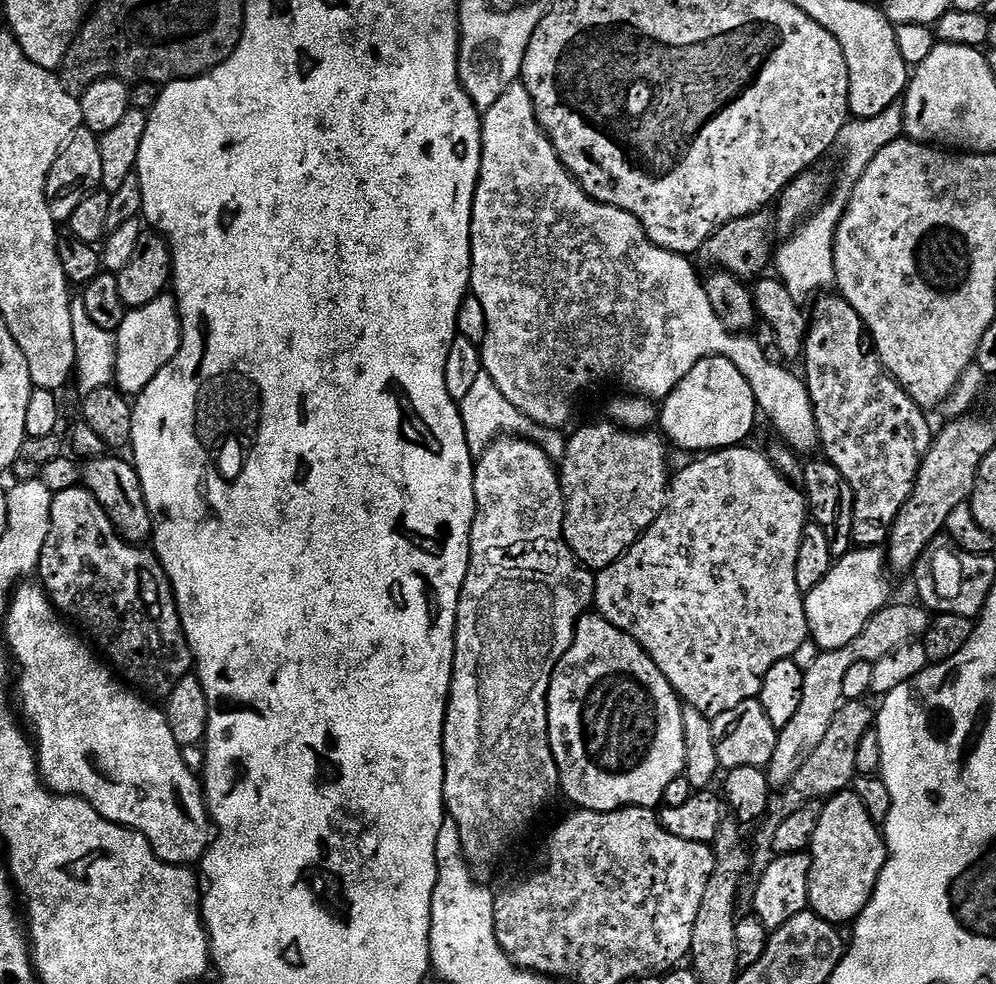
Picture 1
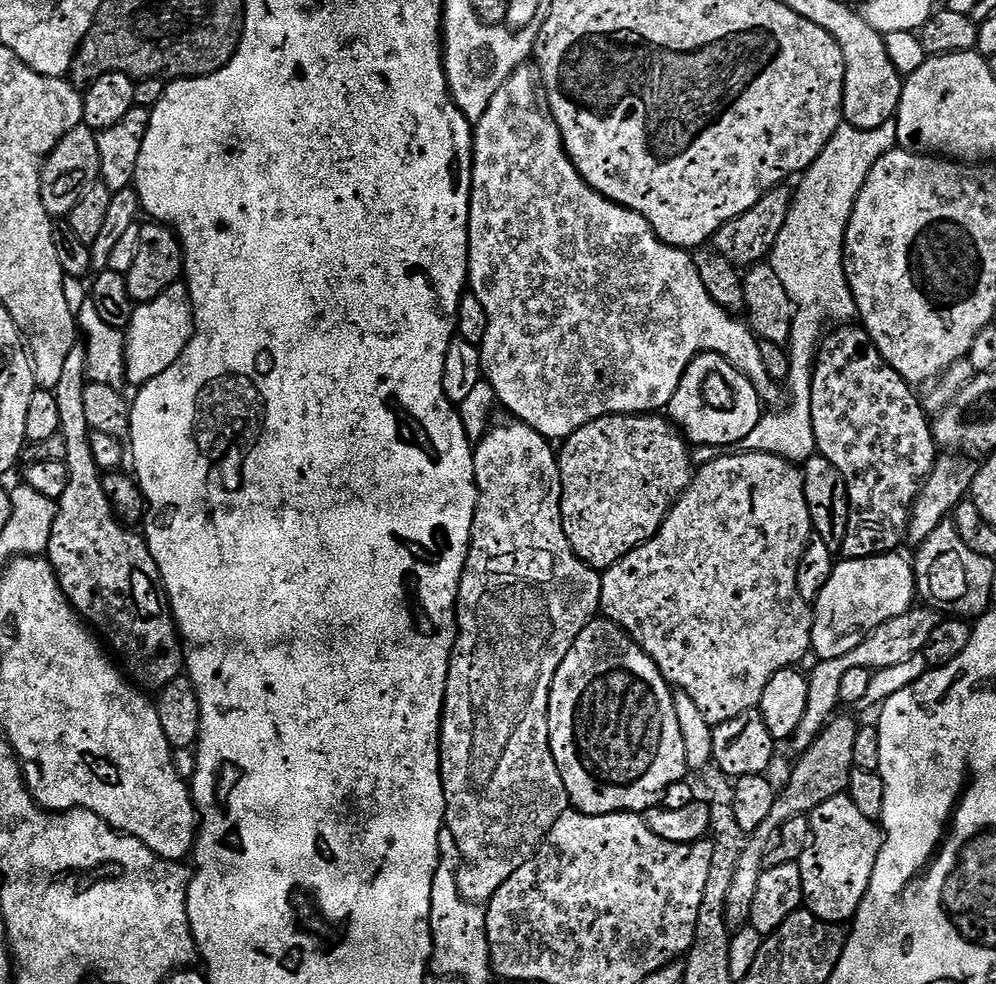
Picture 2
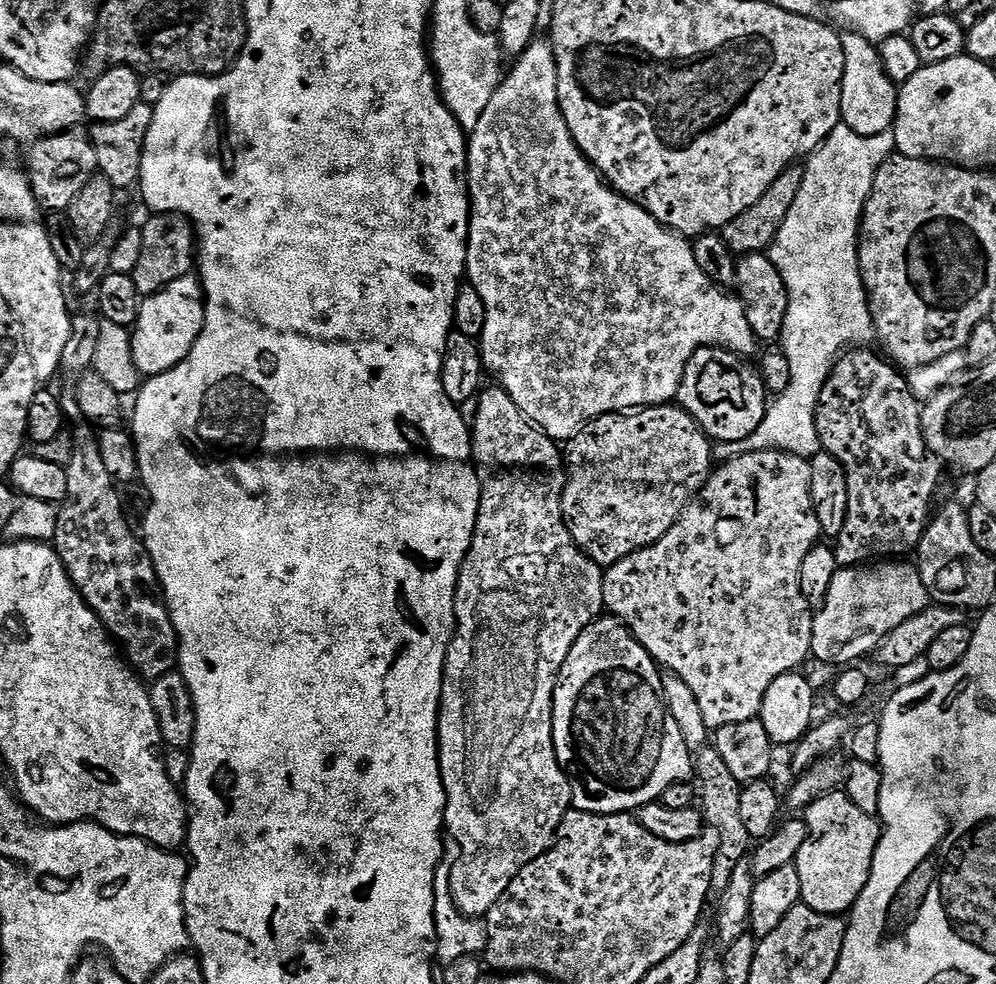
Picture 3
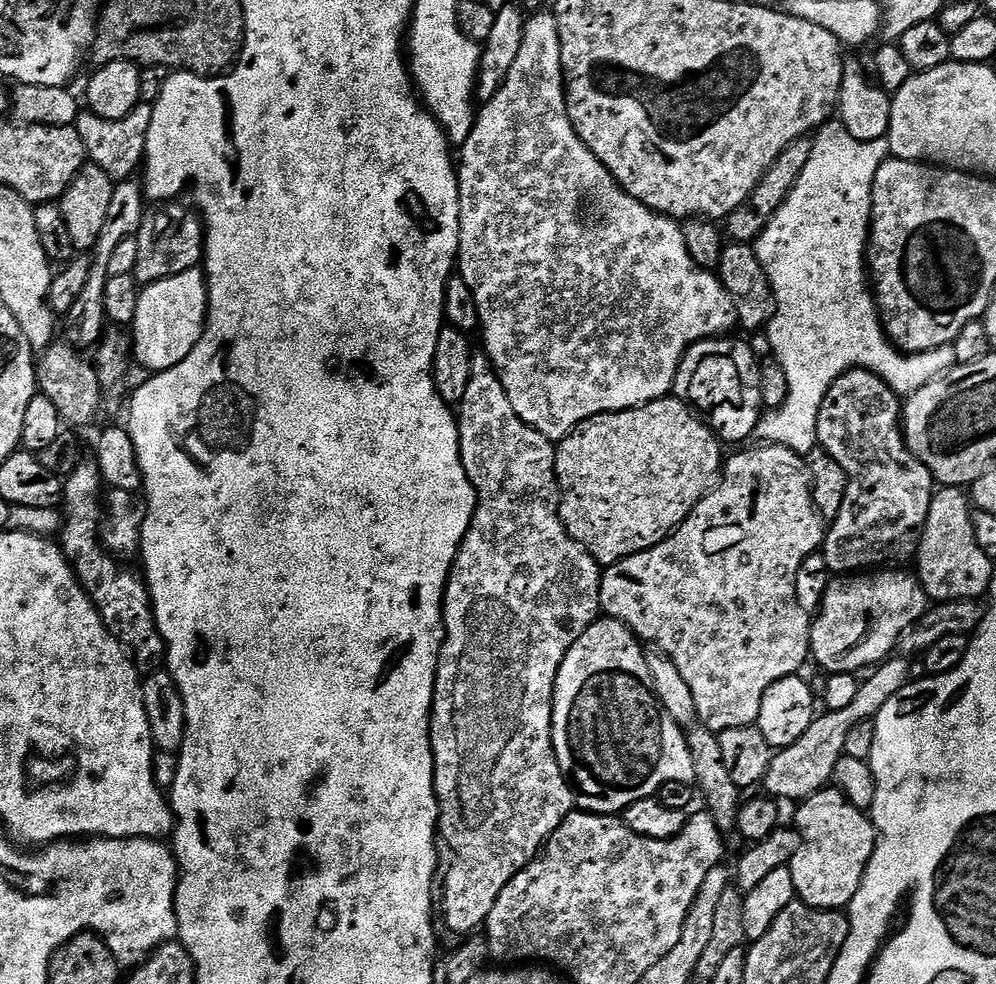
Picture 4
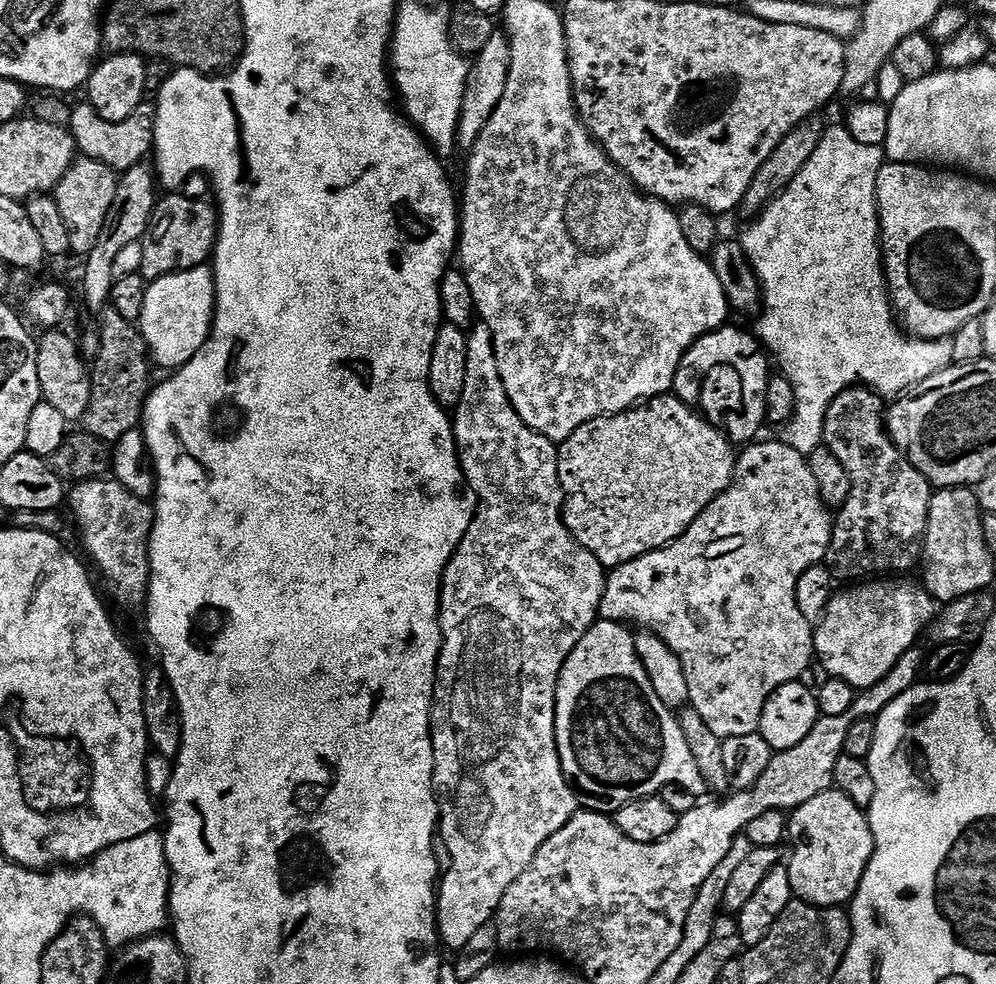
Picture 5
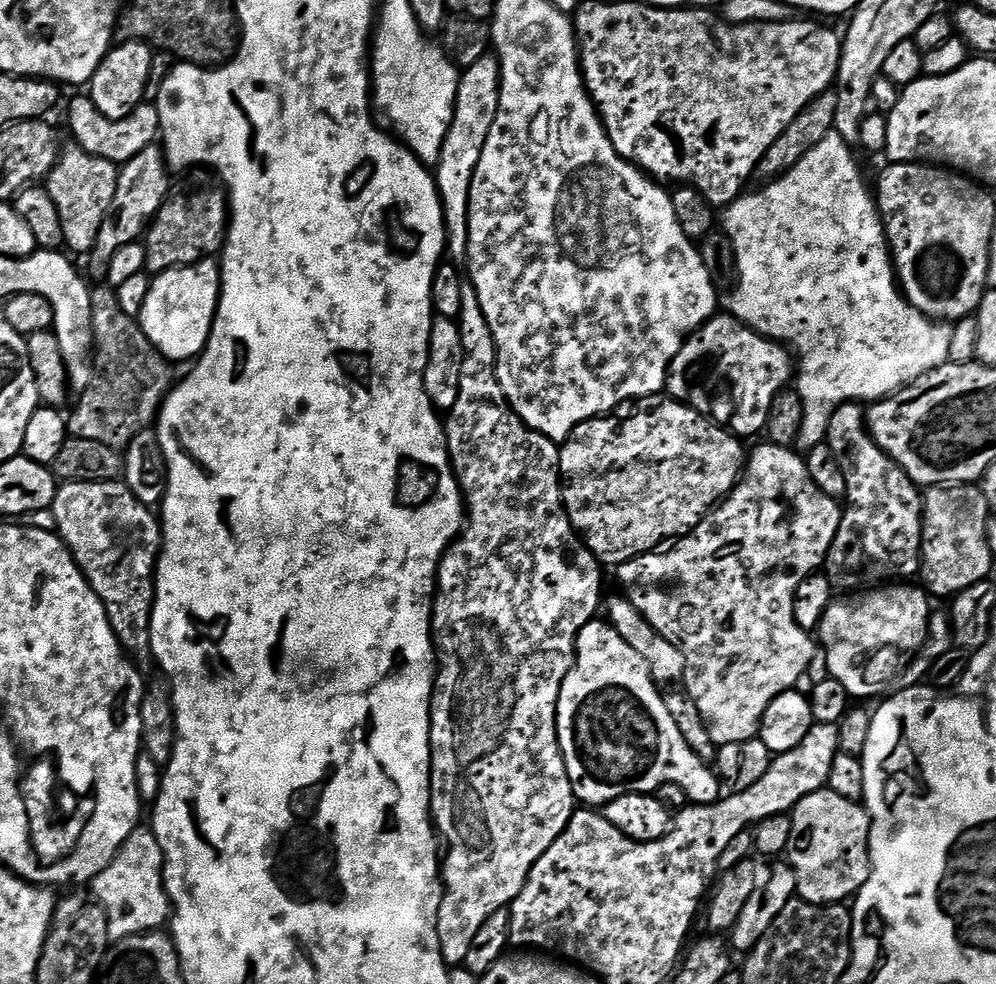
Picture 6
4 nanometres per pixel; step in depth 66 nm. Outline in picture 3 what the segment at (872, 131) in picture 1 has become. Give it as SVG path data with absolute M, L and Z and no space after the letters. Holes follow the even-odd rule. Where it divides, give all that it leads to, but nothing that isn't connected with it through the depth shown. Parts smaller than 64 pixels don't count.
M841 122L821 142L820 147L807 157L803 165L802 186L798 186L798 198L794 198L790 214L786 214L771 248L766 252L778 274L782 276L788 295L786 320L780 330L778 343L784 349L786 359L790 361L790 386L786 386L784 393L767 405L762 422L758 430L754 430L754 434L738 442L719 442L715 445L714 456L717 461L731 460L734 456L745 456L751 452L789 452L811 461L821 451L815 418L822 386L841 354L857 346L871 345L874 340L868 292L860 277L860 219L864 216L864 207L870 198L878 170L895 152L895 131L859 136L850 130L850 126Z

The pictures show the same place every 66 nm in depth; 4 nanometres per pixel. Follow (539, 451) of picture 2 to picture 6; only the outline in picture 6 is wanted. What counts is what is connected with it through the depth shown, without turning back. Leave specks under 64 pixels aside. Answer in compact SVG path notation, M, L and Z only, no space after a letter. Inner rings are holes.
M465 286L462 290L462 310L460 311L458 323L460 326L460 333L462 334L462 382L460 383L458 402L454 402L454 406L447 409L446 412L446 431L448 433L448 456L452 459L452 471L456 473L456 480L460 483L460 490L464 494L468 517L460 535L449 544L447 552L444 553L444 557L440 560L440 570L436 582L436 595L432 605L432 635L439 652L438 667L436 669L436 685L432 691L432 819L435 827L438 829L439 835L443 837L443 839L444 836L448 839L448 856L446 852L442 860L442 895L440 898L440 909L438 910L438 942L442 946L442 958L444 959L444 963L449 966L455 966L455 964L457 964L457 966L463 965L466 954L470 954L470 946L474 943L474 938L478 934L480 927L486 922L486 918L490 918L490 914L501 911L505 906L511 905L512 900L518 898L518 894L522 890L524 883L527 882L530 870L538 862L538 858L542 858L542 854L546 854L546 850L550 850L552 843L564 833L566 826L571 822L573 812L577 811L578 801L576 795L572 793L572 783L566 774L566 762L564 761L564 755L562 754L560 743L558 742L556 711L558 710L558 694L562 690L562 682L574 663L578 634L597 615L596 607L600 604L600 571L602 571L600 561L596 559L596 556L589 548L584 547L583 540L576 535L576 529L572 527L571 522L568 520L568 512L564 508L564 489L560 478L560 448L558 447L557 441L546 438L542 433L536 432L533 428L528 427L528 425L520 419L520 415L508 405L508 399L502 390L502 386L498 382L498 374L496 373L496 343L494 342L494 334L490 330L490 326L486 320L486 314L482 312L482 306L476 297L476 292L471 286Z

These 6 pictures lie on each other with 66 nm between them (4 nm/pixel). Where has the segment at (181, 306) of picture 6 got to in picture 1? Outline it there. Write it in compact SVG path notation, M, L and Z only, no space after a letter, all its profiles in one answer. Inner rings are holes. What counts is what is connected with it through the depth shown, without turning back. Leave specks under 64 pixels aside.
M165 294L154 298L141 308L125 311L122 326L116 331L117 338L117 364L115 387L119 388L125 396L135 398L140 395L150 382L178 354L180 349L180 311L176 305L176 297Z

